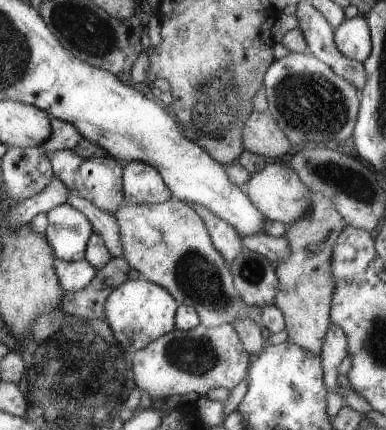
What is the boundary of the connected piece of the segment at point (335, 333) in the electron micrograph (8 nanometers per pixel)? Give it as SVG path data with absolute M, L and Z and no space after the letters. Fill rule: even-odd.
M330 325L326 334L324 335L322 350L321 350L321 365L324 373L324 382L328 390L332 390L336 393L339 393L342 397L341 391L338 387L338 367L340 363L346 356L348 356L348 341L347 334L336 325Z

